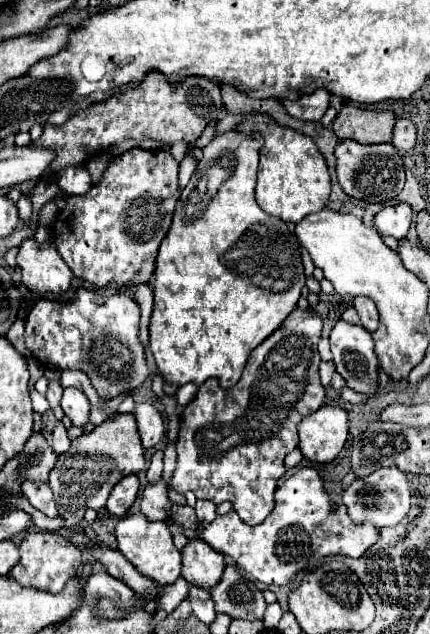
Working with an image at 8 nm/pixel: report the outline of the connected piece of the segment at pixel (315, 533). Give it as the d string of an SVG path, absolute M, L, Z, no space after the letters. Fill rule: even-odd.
M301 468L287 478L275 492L275 508L257 526L245 524L233 510L215 518L201 532L185 530L187 538L201 538L217 552L231 558L239 568L263 584L291 584L299 574L313 570L319 560L343 554L359 558L379 540L379 528L373 524L355 524L347 508L335 502L323 488L323 480L315 468Z

